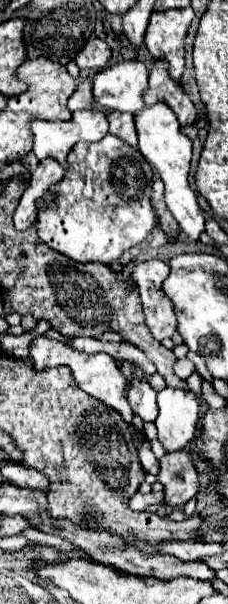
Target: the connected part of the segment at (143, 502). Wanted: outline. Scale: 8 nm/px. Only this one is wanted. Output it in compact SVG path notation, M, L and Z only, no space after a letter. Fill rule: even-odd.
M140 491L134 493L130 497L130 509L136 509L136 511L146 511L154 505L162 505L164 503L164 495L162 493L148 493L148 495L142 495Z

